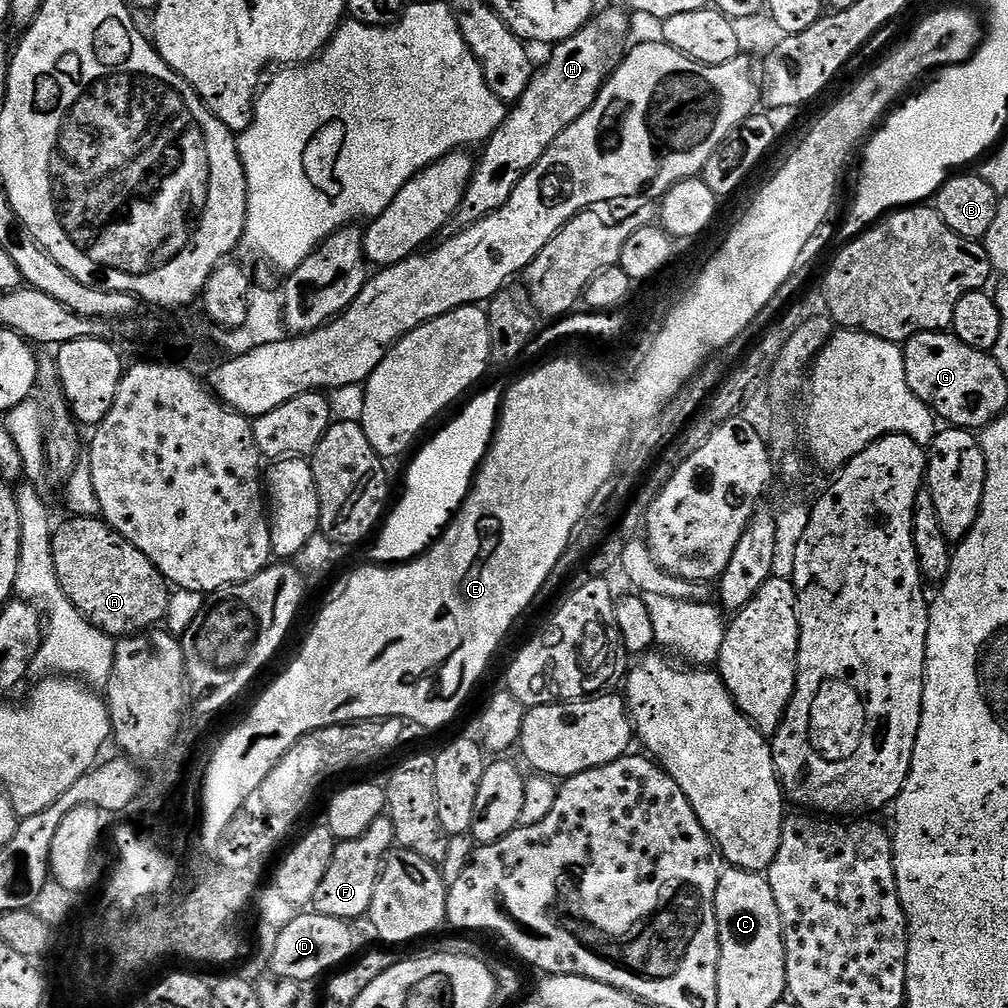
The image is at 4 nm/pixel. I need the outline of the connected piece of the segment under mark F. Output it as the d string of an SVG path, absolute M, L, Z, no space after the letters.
M382 815L372 823L370 830L366 830L366 834L337 843L330 870L326 870L322 886L318 886L315 911L321 912L323 916L349 922L356 922L359 916L367 917L368 907L374 898L374 886L380 877L380 864L384 861L384 855L394 847L395 839L394 826L387 815Z

